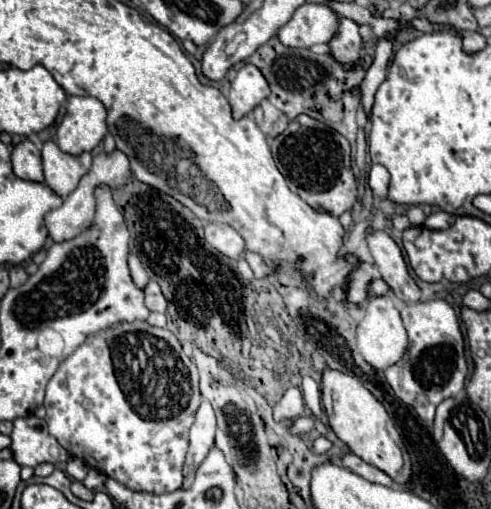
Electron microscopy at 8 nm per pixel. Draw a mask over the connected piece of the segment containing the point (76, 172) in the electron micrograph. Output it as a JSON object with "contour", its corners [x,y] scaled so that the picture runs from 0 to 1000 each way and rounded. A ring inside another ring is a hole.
{"contour":[[[108,277],[92,281],[84,308],[88,308],[92,360],[128,391],[153,375],[165,348],[181,340],[189,320],[189,308],[181,301],[169,301],[161,308],[136,305],[120,297],[120,289]]]}

